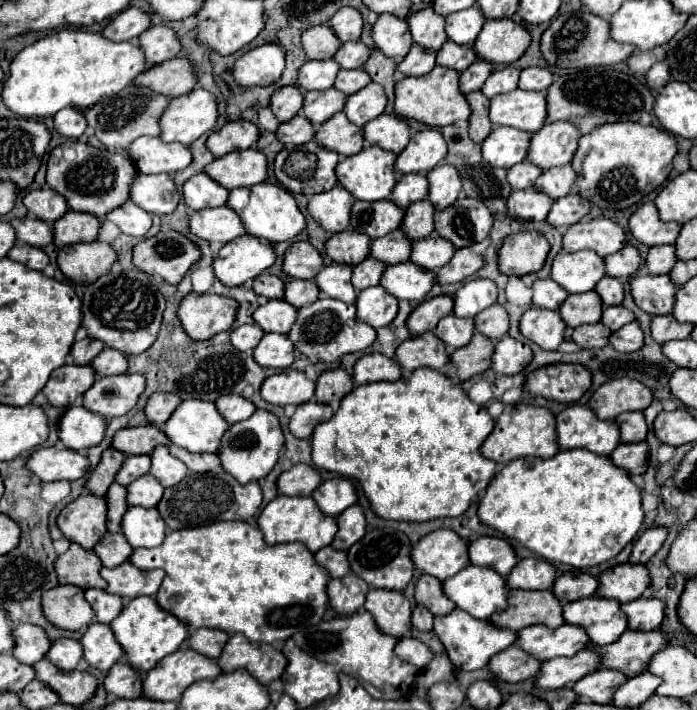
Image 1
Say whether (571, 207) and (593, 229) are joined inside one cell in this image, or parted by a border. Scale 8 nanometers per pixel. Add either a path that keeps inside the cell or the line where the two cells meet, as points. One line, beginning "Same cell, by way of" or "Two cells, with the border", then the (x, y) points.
Two cells, with the border (564, 232), (570, 226), (572, 226), (572, 224), (577, 224), (578, 222), (583, 221), (583, 219), (590, 217)

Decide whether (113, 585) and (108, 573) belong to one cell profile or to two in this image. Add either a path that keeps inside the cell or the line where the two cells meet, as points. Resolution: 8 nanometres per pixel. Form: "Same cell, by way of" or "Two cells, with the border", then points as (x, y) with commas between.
Same cell, by way of (114, 579)

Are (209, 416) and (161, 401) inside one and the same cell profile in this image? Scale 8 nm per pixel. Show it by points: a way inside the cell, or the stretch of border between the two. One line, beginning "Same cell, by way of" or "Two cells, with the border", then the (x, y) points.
Two cells, with the border (162, 429), (162, 426), (164, 426), (164, 424), (169, 420), (169, 417), (172, 416), (172, 414), (176, 411), (176, 408), (183, 401)

